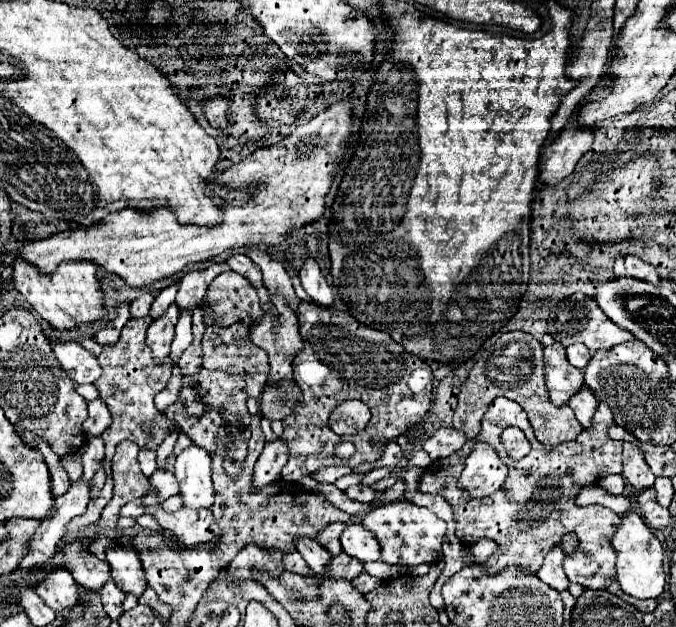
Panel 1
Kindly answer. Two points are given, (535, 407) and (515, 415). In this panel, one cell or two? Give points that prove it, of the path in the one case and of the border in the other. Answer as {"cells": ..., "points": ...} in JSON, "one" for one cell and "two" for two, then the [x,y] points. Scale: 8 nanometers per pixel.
{"cells":"two","points":[[490,406],[492,401],[495,401],[498,397],[509,397],[509,400],[520,404],[533,427],[535,437]]}

